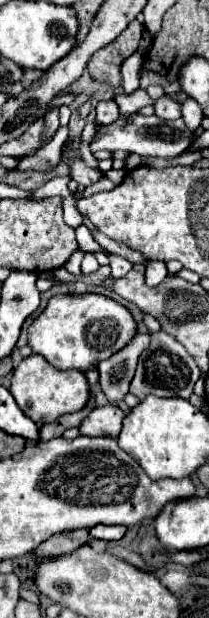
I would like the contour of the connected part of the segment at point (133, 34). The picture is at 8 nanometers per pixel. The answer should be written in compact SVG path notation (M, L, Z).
M133 21L129 29L125 29L111 45L99 49L95 53L95 79L101 83L107 83L111 87L121 87L121 65L127 57L131 57L137 51L141 39L141 23Z

